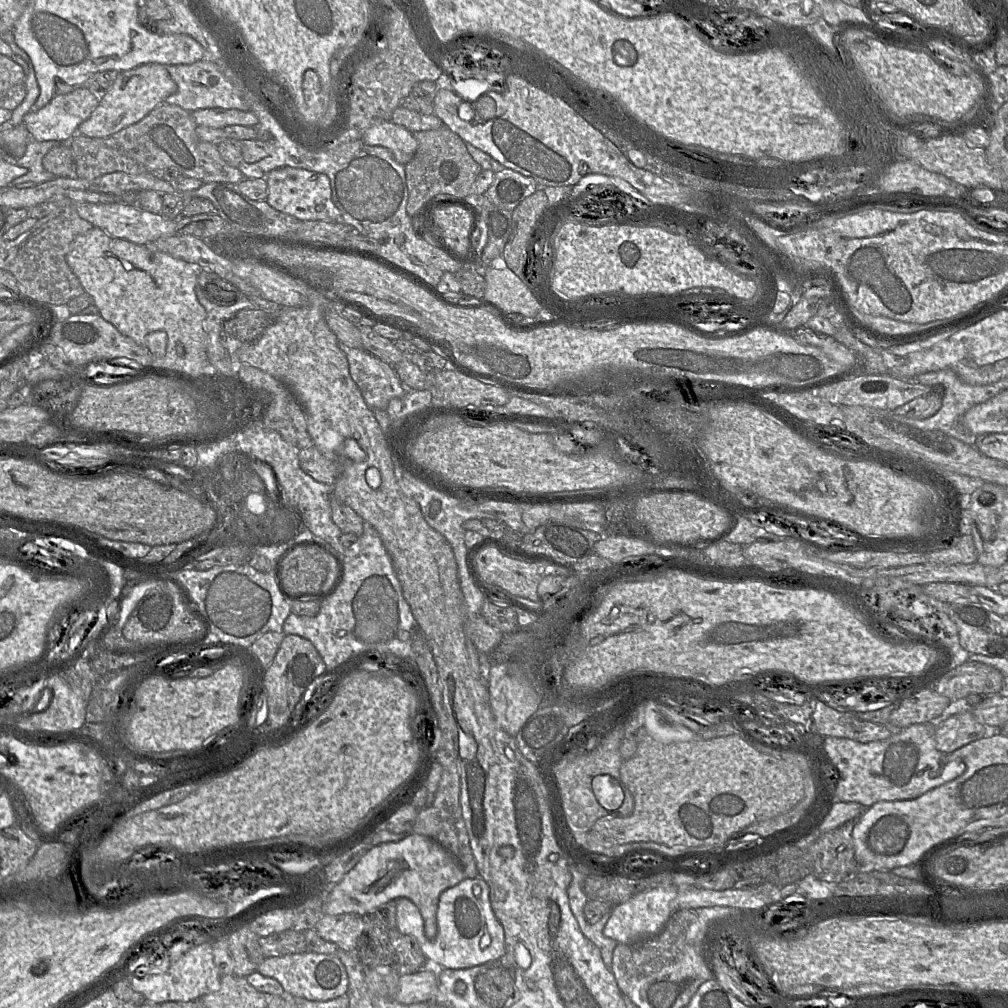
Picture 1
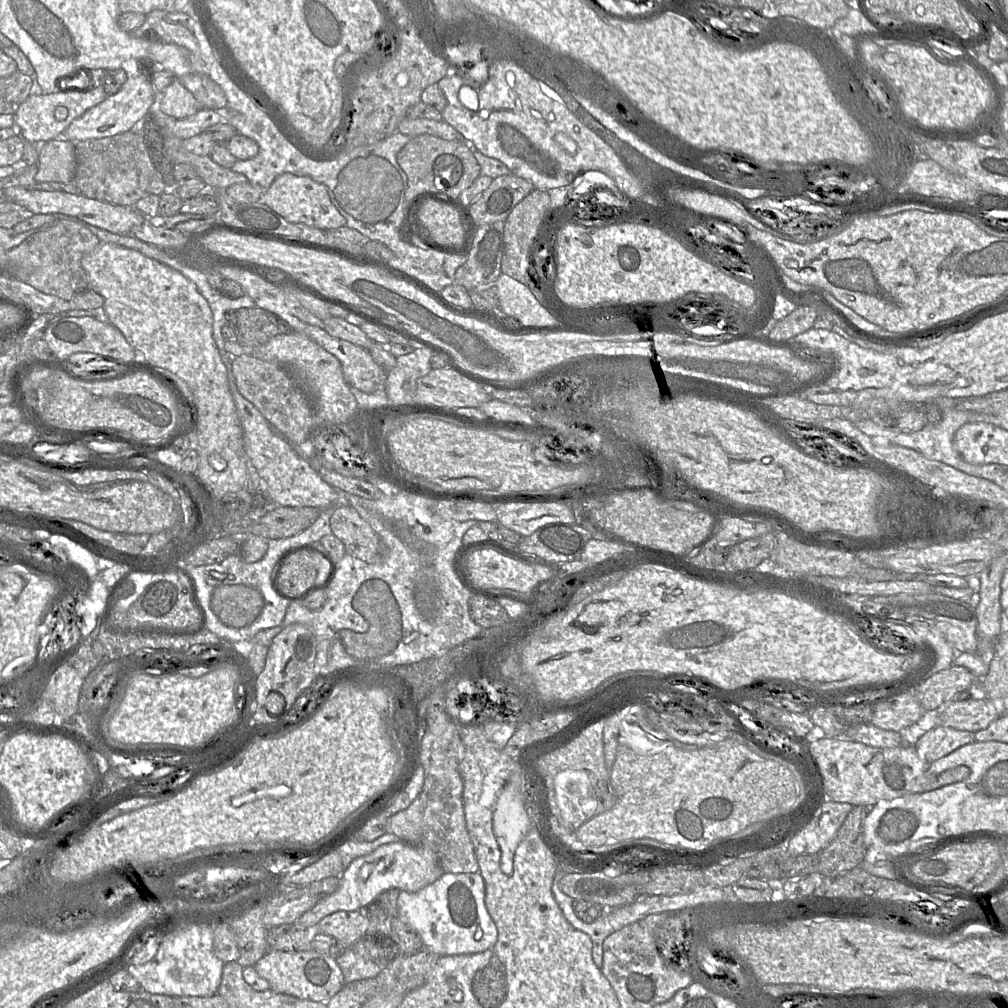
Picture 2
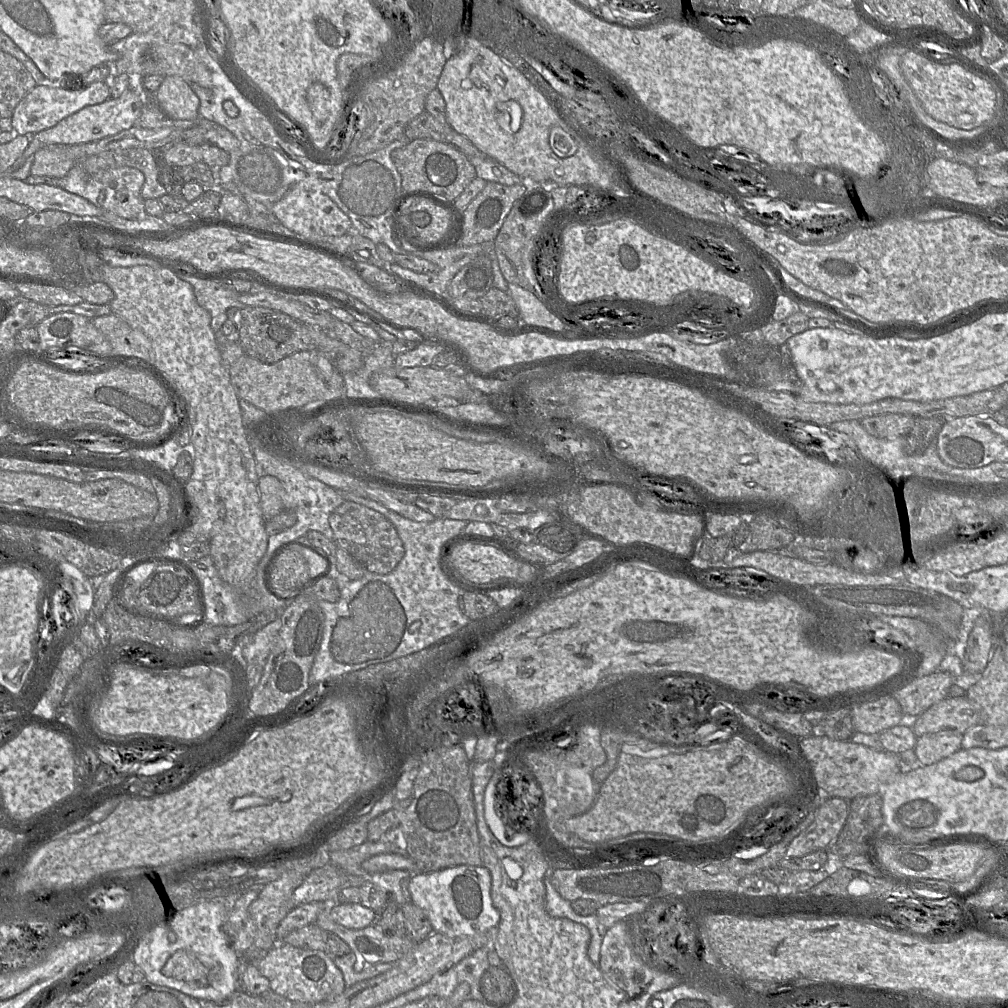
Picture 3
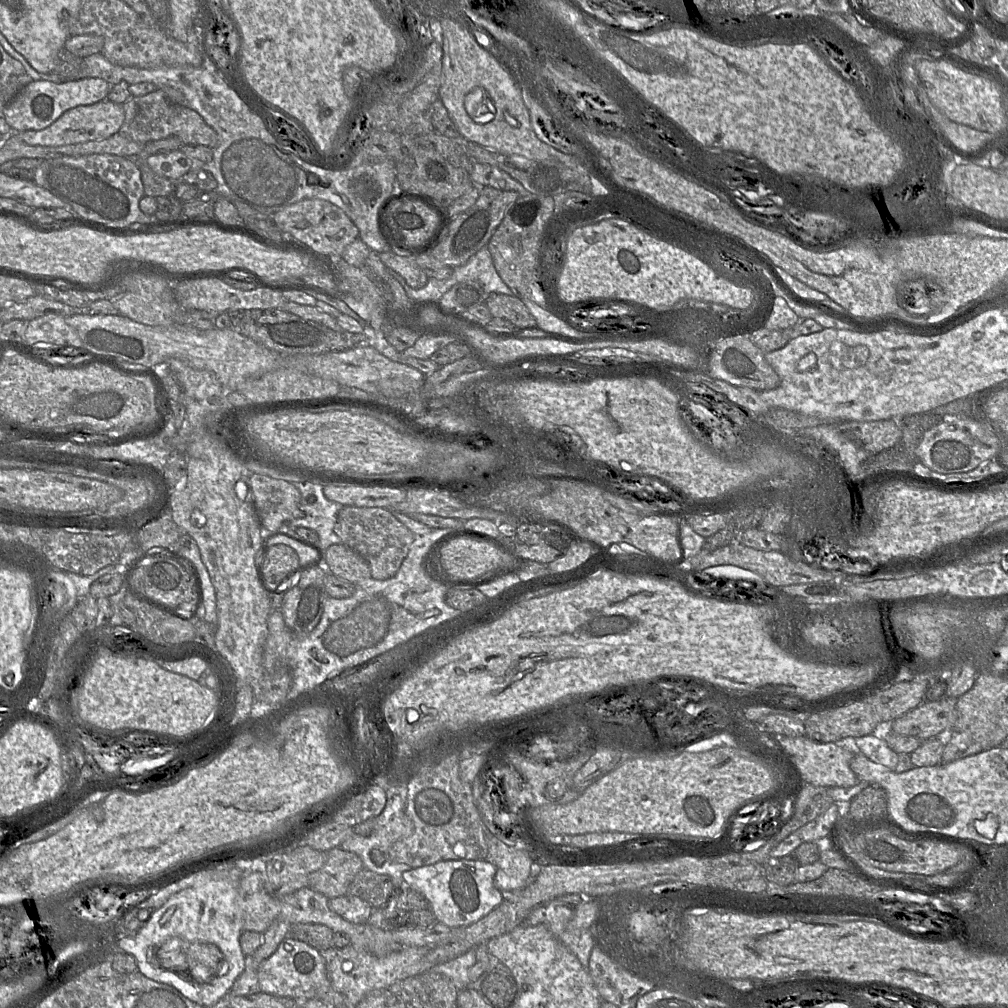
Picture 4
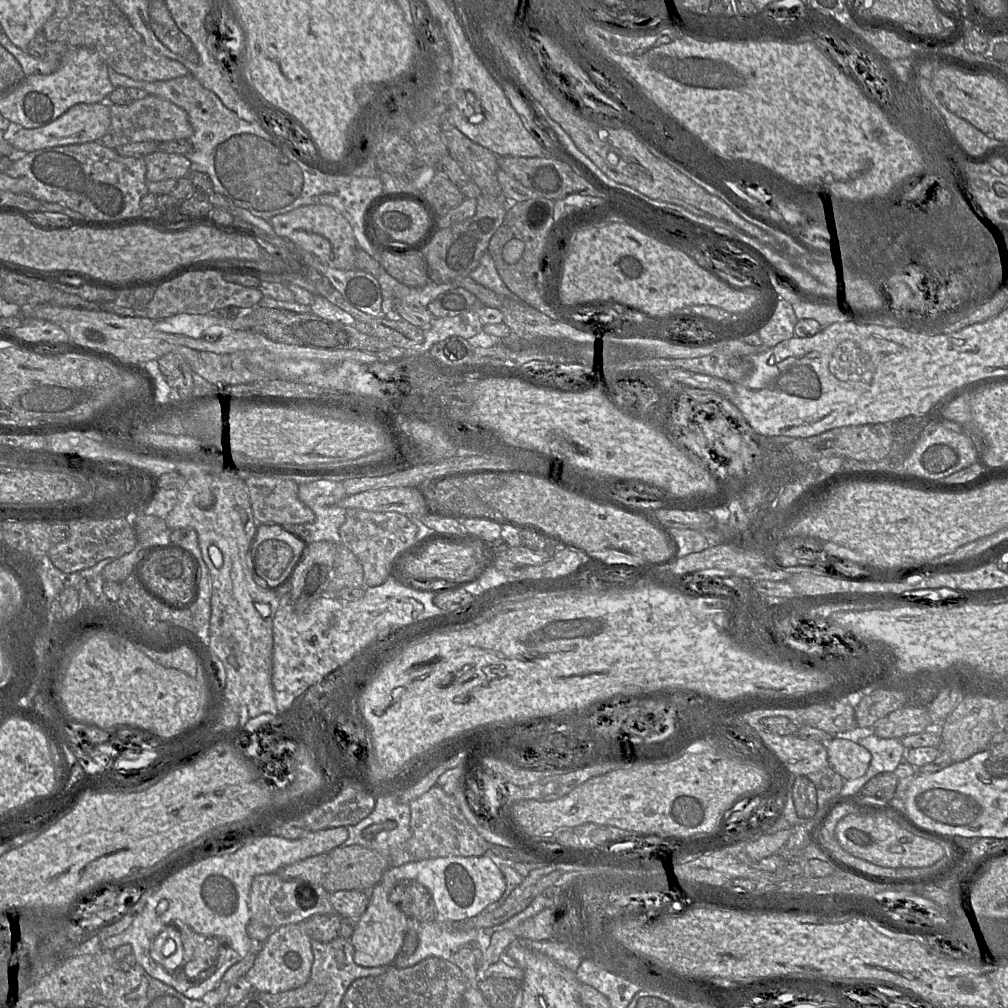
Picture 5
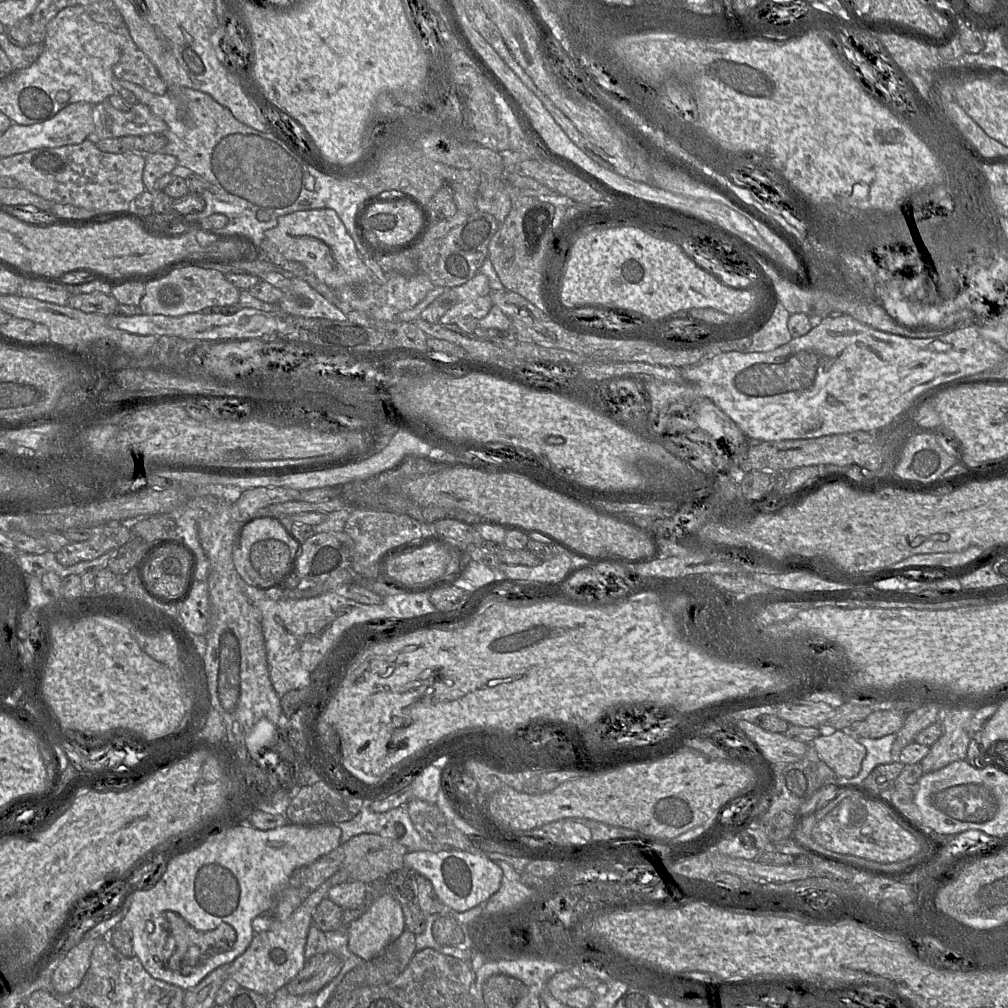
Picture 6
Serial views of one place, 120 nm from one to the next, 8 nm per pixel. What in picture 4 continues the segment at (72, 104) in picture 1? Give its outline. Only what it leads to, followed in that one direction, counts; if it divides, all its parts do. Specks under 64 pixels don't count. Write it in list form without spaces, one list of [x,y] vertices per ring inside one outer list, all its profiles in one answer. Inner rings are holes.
[[[88,77],[65,82],[33,80],[5,107],[3,118],[16,133],[42,130],[50,126],[64,112],[80,105],[91,105],[105,100],[111,85],[102,78]]]

